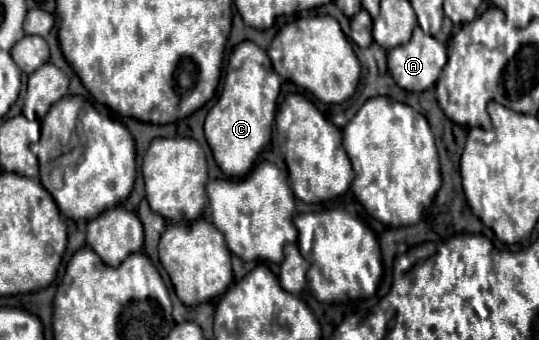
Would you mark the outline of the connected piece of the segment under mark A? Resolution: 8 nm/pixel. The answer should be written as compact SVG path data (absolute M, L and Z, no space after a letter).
M417 26L407 44L401 44L401 46L395 46L395 48L389 50L387 62L389 62L389 72L391 72L393 80L401 88L405 88L409 92L423 92L437 82L443 66L447 64L447 46L441 40L437 40L435 36L427 36Z

